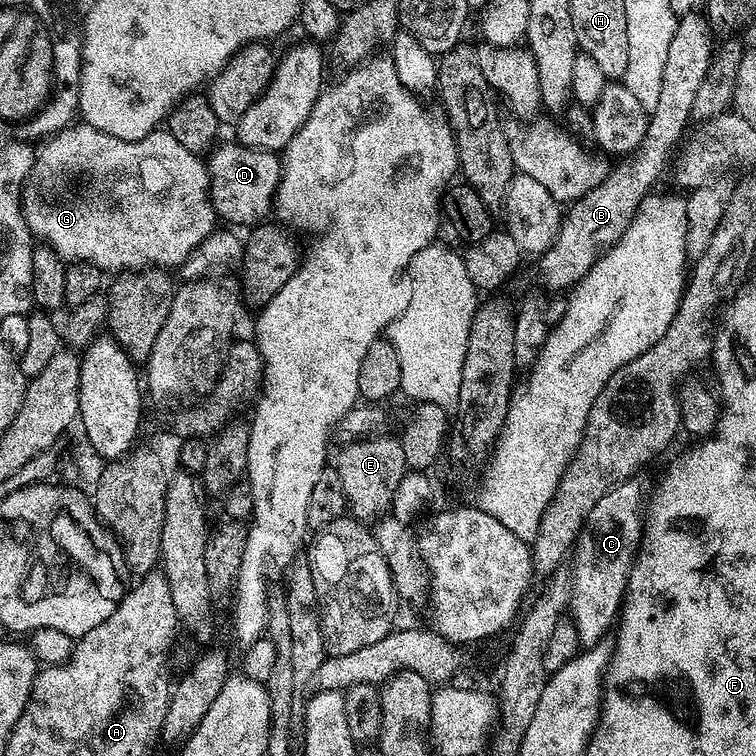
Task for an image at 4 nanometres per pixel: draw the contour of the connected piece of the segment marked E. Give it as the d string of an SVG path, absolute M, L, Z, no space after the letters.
M372 435L343 445L340 457L334 460L336 472L342 478L342 490L346 490L348 512L361 522L376 522L391 509L399 483L409 471L399 439L386 435Z

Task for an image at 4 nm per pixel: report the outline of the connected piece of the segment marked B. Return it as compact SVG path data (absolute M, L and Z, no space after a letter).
M700 12L688 13L682 16L676 23L676 29L678 29L678 38L674 38L671 46L668 47L666 64L664 72L662 72L659 100L649 115L647 132L643 136L642 144L636 148L635 152L621 159L617 163L618 166L613 165L608 171L608 176L594 190L584 195L582 199L572 202L568 210L570 211L569 214L567 211L567 214L563 217L560 232L555 242L548 248L547 252L539 257L540 274L545 284L552 289L552 292L566 292L577 286L600 257L620 240L622 234L626 232L630 222L636 216L641 202L655 189L653 188L654 184L667 168L674 148L683 136L688 122L692 120L694 101L711 64L716 48L716 39L714 40L715 35L712 25L707 17Z

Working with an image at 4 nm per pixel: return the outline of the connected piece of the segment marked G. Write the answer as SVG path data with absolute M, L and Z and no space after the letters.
M76 122L64 128L63 131L47 137L40 146L41 148L38 148L36 152L34 166L28 175L28 181L24 183L24 195L22 197L24 221L28 224L28 230L33 237L37 241L43 242L47 247L53 248L61 260L65 262L90 262L94 266L98 266L100 271L105 274L143 272L149 268L176 270L218 228L218 217L209 192L210 179L207 163L197 153L182 146L178 139L174 138L174 135L167 130L151 132L146 134L146 138L123 140L122 138L114 138L114 134L102 134L102 130L89 124Z

